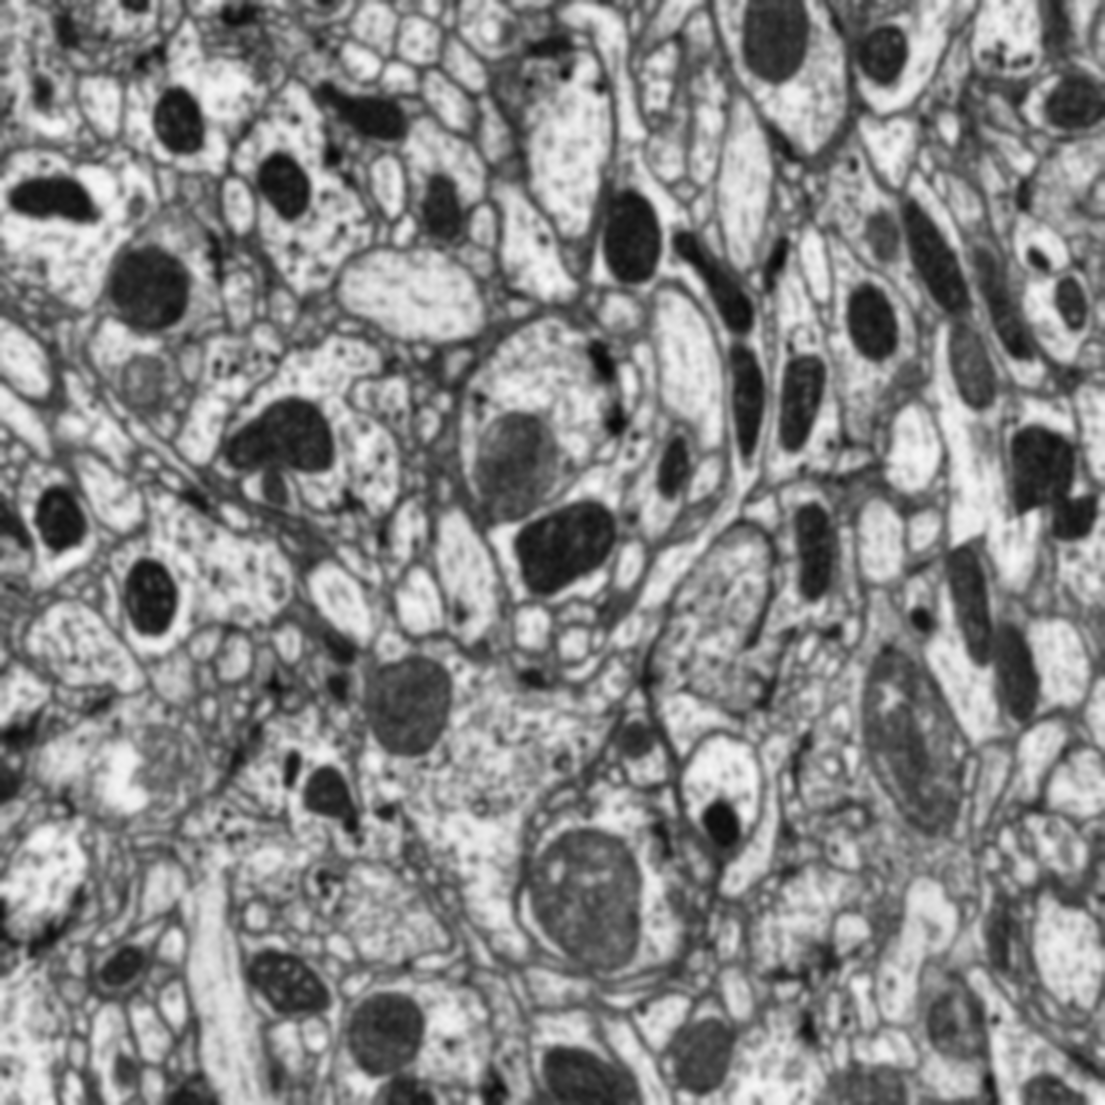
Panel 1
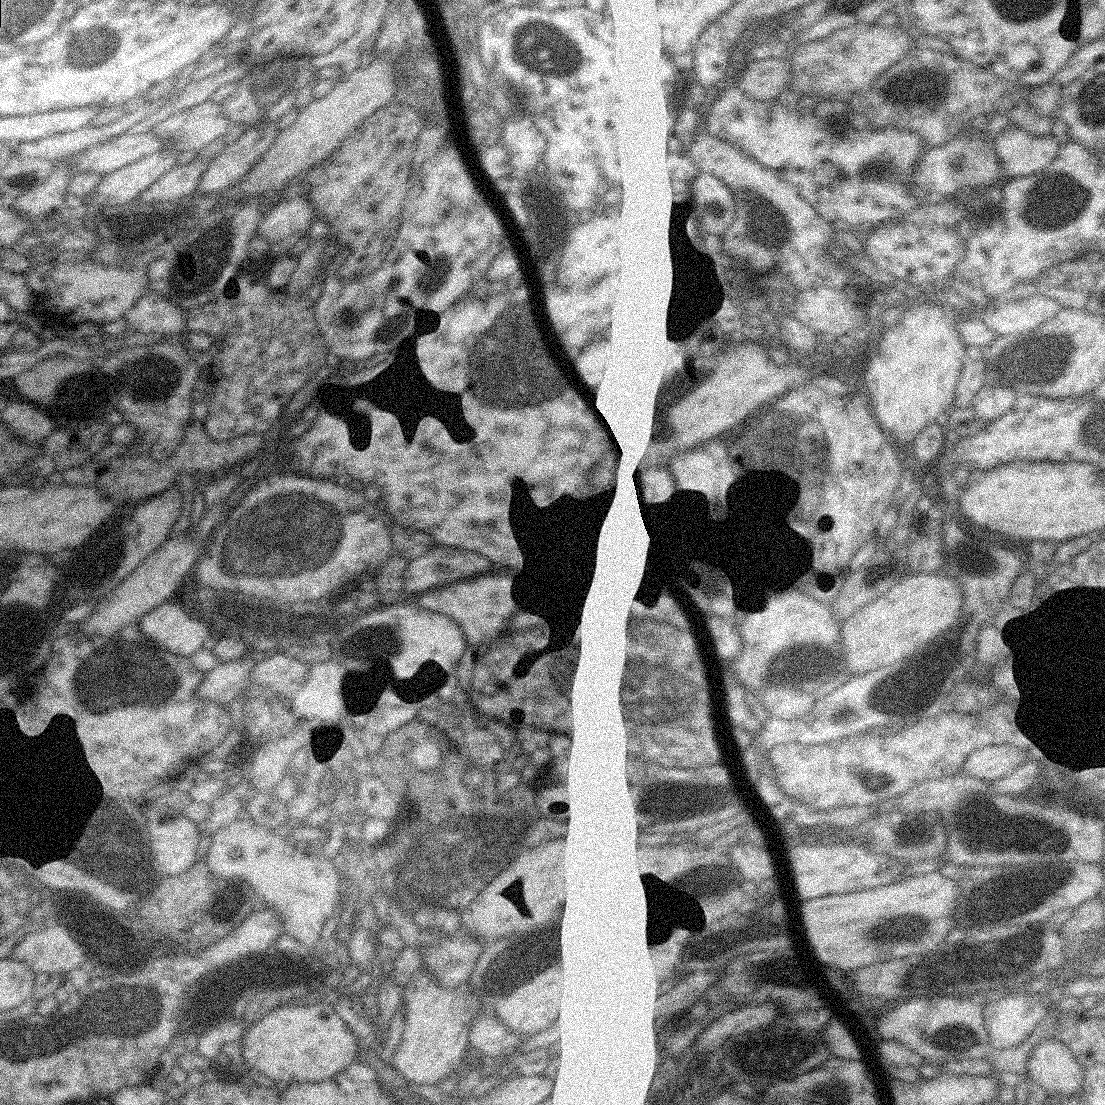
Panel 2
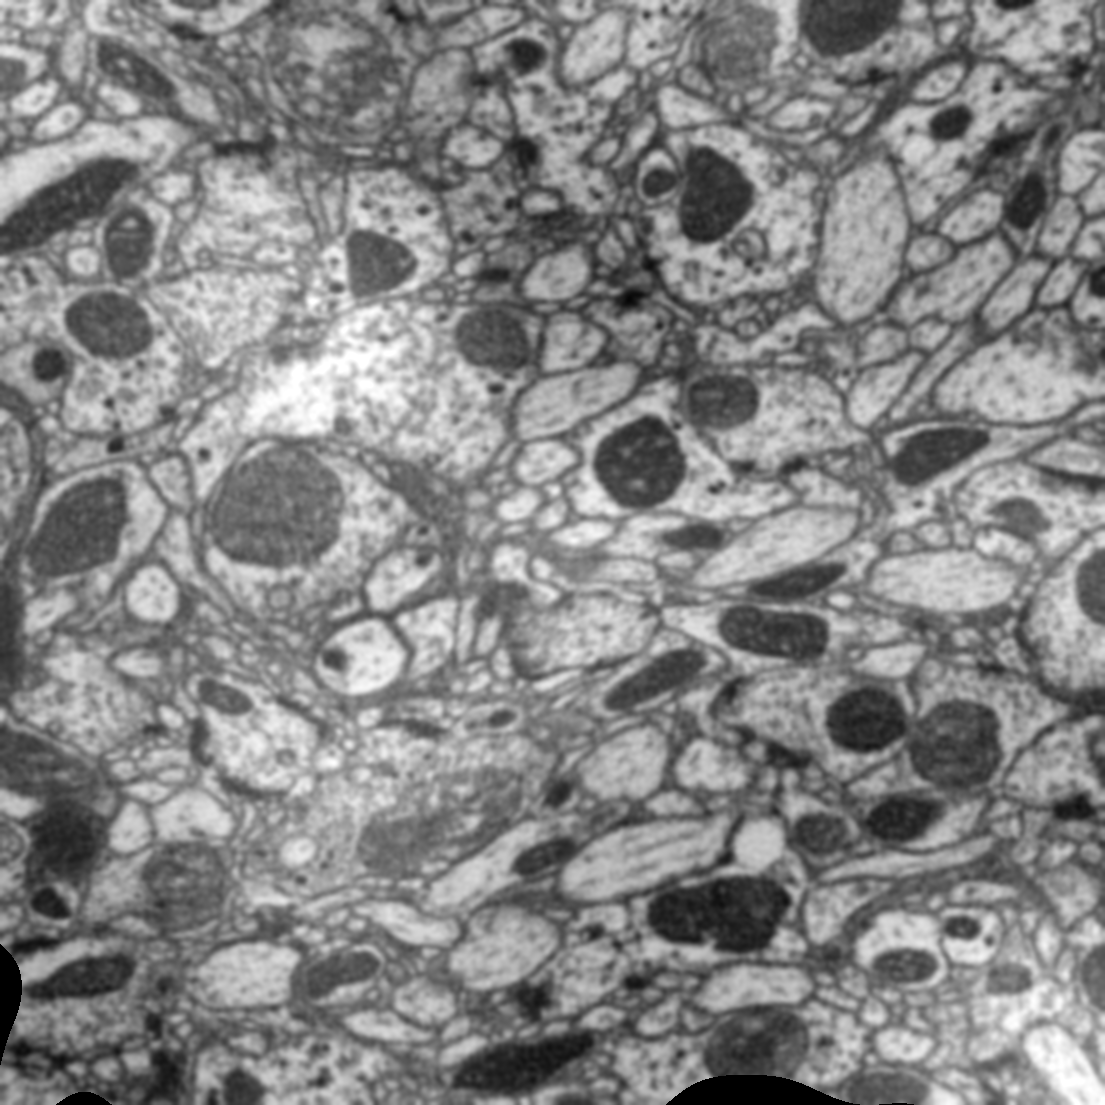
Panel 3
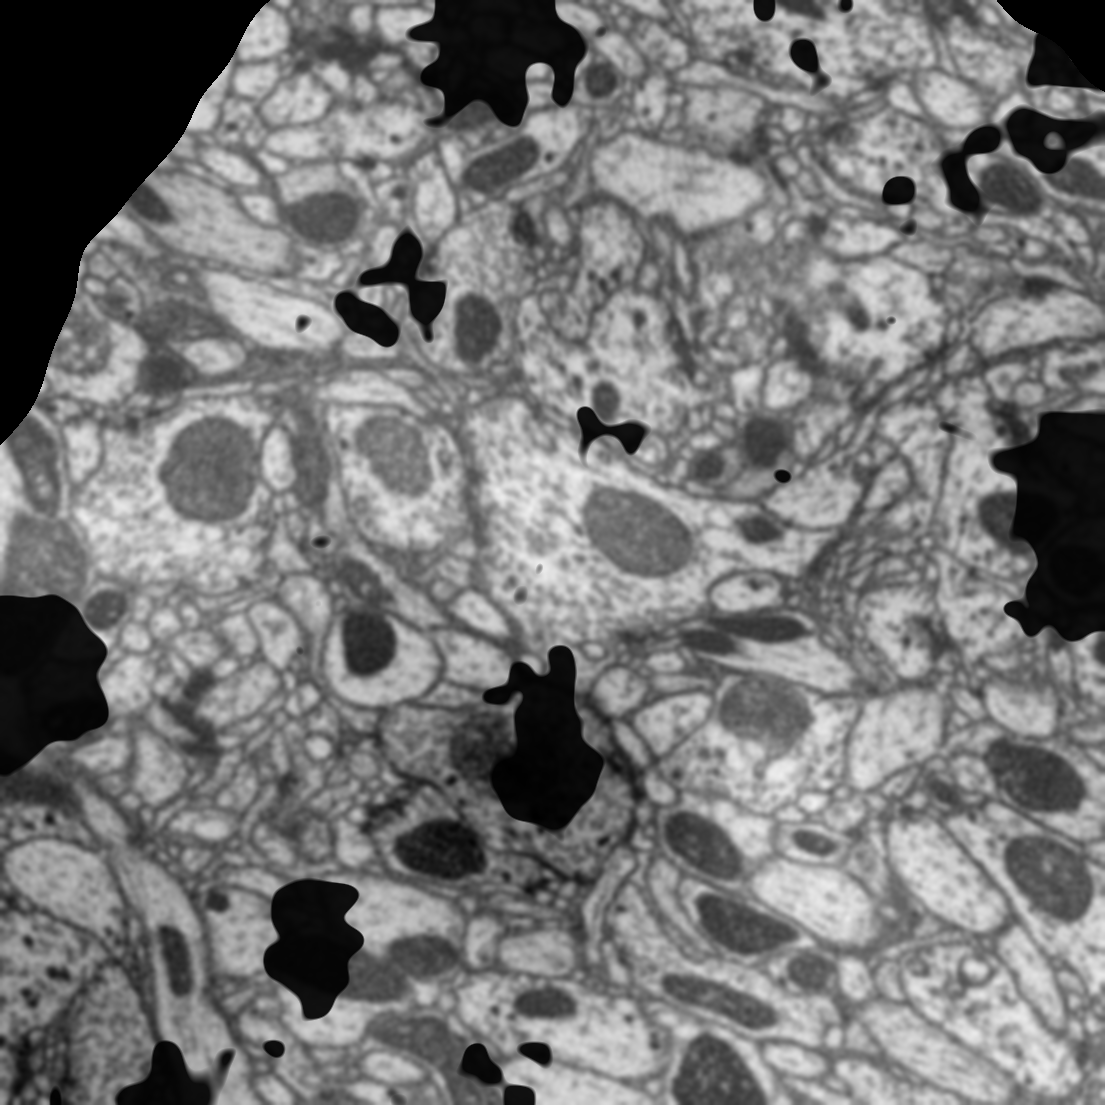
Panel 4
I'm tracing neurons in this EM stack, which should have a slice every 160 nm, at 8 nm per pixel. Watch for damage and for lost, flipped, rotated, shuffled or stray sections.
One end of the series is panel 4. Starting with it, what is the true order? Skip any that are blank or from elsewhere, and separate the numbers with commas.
4, 2, 1, 3

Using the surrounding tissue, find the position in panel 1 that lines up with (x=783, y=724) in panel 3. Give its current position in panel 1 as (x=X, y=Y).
(x=881, y=412)

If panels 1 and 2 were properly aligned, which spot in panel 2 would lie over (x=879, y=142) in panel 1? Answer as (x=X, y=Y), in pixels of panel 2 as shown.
(x=1093, y=846)

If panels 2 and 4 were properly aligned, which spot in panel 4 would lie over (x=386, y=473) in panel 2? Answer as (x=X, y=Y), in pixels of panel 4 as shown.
(x=492, y=491)

